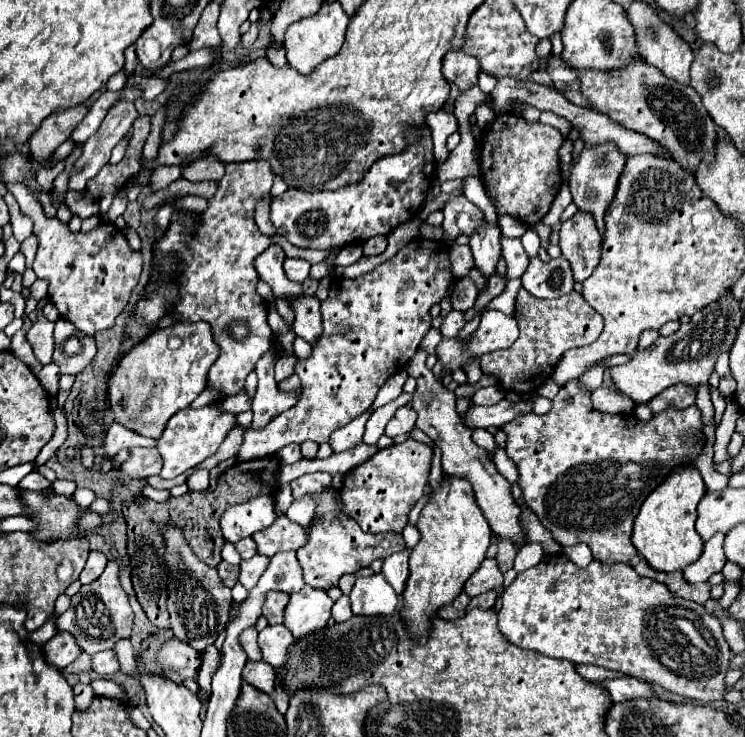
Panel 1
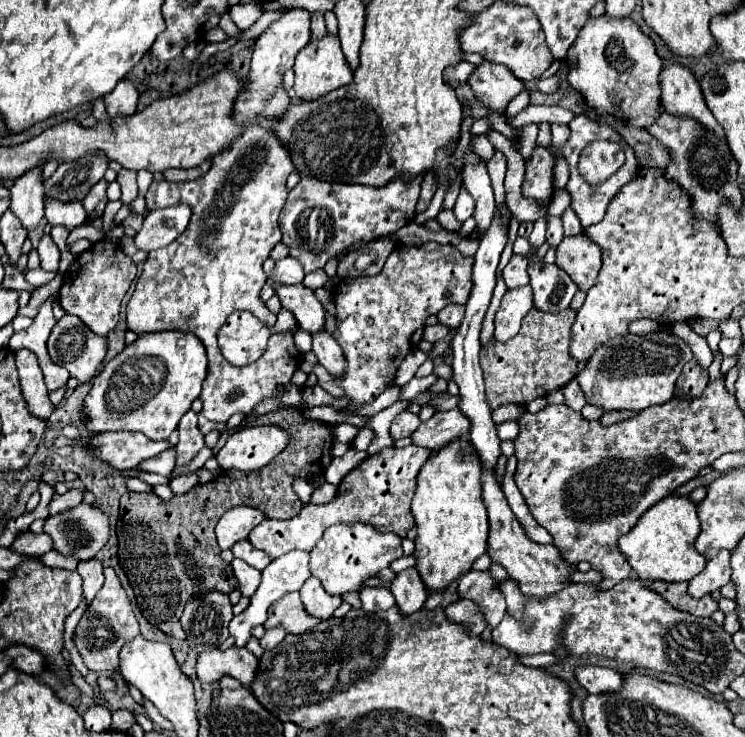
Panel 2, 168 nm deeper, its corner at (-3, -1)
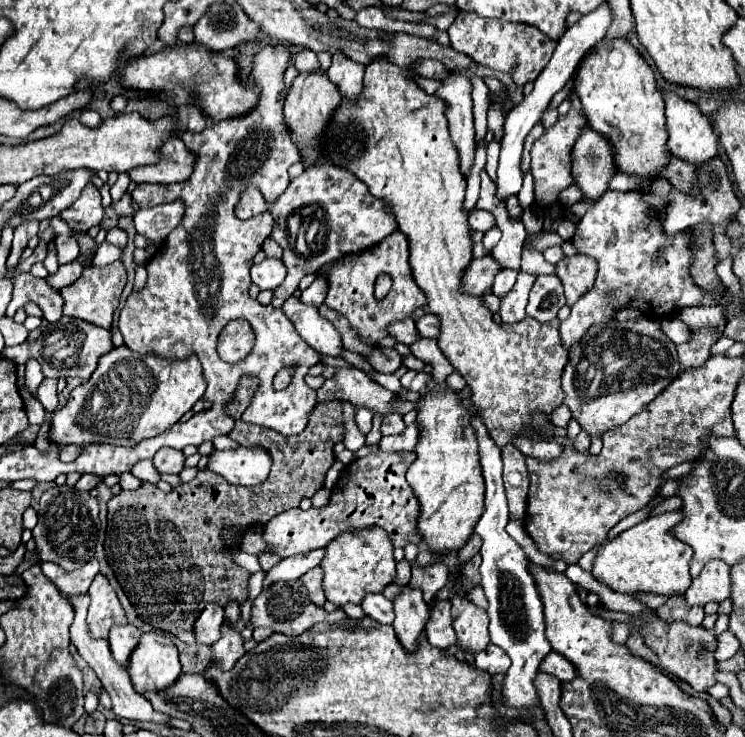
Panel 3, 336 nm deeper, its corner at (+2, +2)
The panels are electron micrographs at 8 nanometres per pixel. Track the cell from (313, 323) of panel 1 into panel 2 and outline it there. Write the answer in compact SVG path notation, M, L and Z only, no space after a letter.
M325 328L319 334L311 334L311 338L313 338L313 354L317 356L319 364L323 364L329 374L341 376L345 370L345 362L339 344L331 338L331 334Z

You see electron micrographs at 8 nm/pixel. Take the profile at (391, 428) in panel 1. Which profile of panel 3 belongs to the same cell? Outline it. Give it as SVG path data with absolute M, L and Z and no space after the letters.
M392 413L382 419L382 435L400 435L404 429L406 425L400 413Z

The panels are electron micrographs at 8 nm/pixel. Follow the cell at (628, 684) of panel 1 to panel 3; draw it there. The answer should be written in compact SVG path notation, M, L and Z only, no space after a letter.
M552 651L550 655L546 655L546 659L542 659L540 671L542 673L550 673L550 675L558 677L560 681L570 681L570 679L576 677L574 665L570 665L568 659L564 659L562 655L558 655L556 651Z

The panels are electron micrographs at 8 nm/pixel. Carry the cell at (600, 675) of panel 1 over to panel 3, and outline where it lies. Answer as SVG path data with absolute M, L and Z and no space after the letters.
M490 645L488 651L478 653L476 657L476 667L482 671L488 671L490 675L496 673L506 673L510 667L510 657L496 645Z

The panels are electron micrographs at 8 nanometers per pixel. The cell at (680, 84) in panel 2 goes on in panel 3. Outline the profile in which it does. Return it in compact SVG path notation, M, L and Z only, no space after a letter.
M666 93L666 127L668 127L668 147L670 153L686 163L692 165L702 165L710 161L716 155L716 145L718 145L718 135L710 127L710 121L700 113L698 105L690 101L682 101L676 93Z

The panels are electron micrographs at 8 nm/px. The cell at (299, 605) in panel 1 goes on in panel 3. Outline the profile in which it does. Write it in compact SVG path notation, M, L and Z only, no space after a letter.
M316 567L316 569L310 569L304 577L302 577L302 583L306 585L306 589L310 591L310 599L322 607L326 597L324 597L324 585L322 585L322 567Z

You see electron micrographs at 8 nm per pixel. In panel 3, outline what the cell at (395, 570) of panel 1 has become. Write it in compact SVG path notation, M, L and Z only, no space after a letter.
M404 587L402 595L394 599L396 619L392 623L398 641L404 645L406 651L418 651L418 639L430 619L430 607L422 599L422 591L412 587Z

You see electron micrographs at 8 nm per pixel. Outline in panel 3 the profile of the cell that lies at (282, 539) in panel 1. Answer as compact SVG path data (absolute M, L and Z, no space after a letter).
M370 453L362 459L352 461L342 469L332 497L326 507L308 511L292 509L274 517L264 527L264 541L270 545L272 553L280 557L290 557L298 553L308 553L318 547L326 547L332 539L346 531L380 527L388 533L394 547L406 547L406 543L418 545L422 535L418 535L418 499L406 481L406 469L416 459L414 453Z

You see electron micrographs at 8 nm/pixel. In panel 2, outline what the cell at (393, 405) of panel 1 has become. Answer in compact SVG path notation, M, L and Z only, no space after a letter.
M365 426L365 428L359 430L357 438L353 440L353 448L357 448L357 450L365 450L365 448L371 444L371 440L373 440L373 430Z

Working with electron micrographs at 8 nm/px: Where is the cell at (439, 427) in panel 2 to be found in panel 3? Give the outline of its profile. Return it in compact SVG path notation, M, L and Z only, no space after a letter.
M412 423L404 429L402 435L394 435L394 437L382 437L378 447L380 451L414 451L416 447L416 441L418 441L418 425Z

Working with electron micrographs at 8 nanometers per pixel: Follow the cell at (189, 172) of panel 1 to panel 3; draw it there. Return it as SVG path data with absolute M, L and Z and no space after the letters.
M174 137L162 145L162 159L158 163L134 167L130 169L128 175L134 183L180 183L190 177L192 167L194 167L194 155L184 147L184 141L180 137Z

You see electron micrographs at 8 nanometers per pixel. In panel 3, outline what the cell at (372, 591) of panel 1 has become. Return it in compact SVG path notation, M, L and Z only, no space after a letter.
M366 595L366 599L362 601L362 609L378 623L392 625L394 621L394 605L384 595Z

